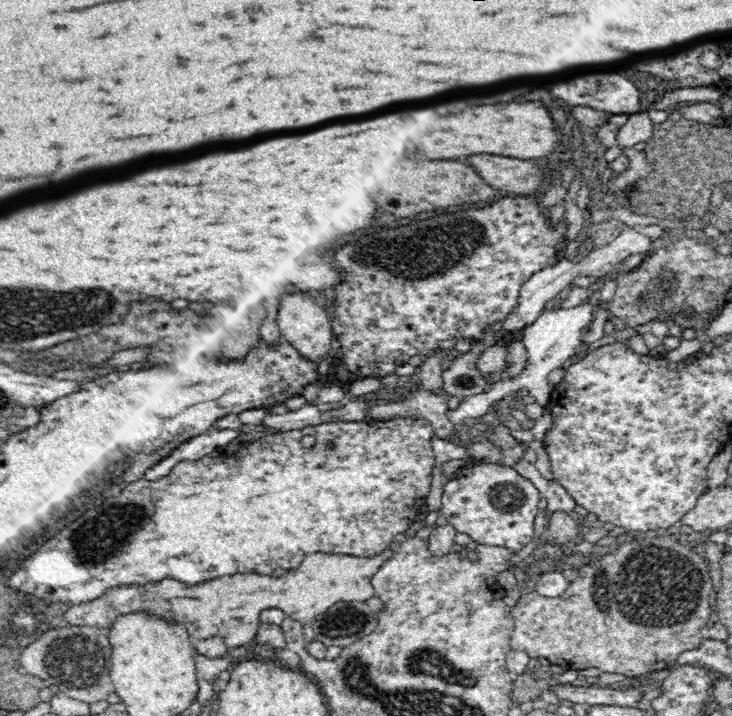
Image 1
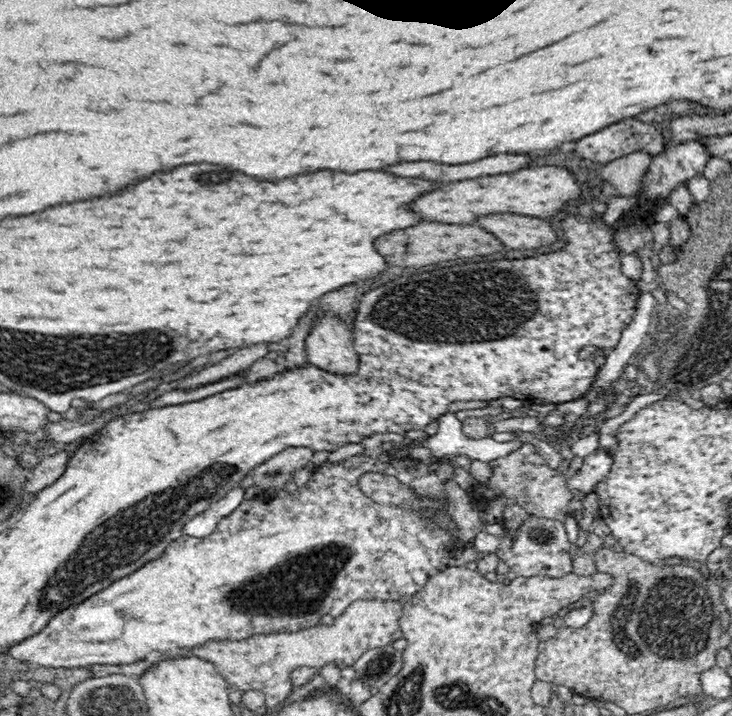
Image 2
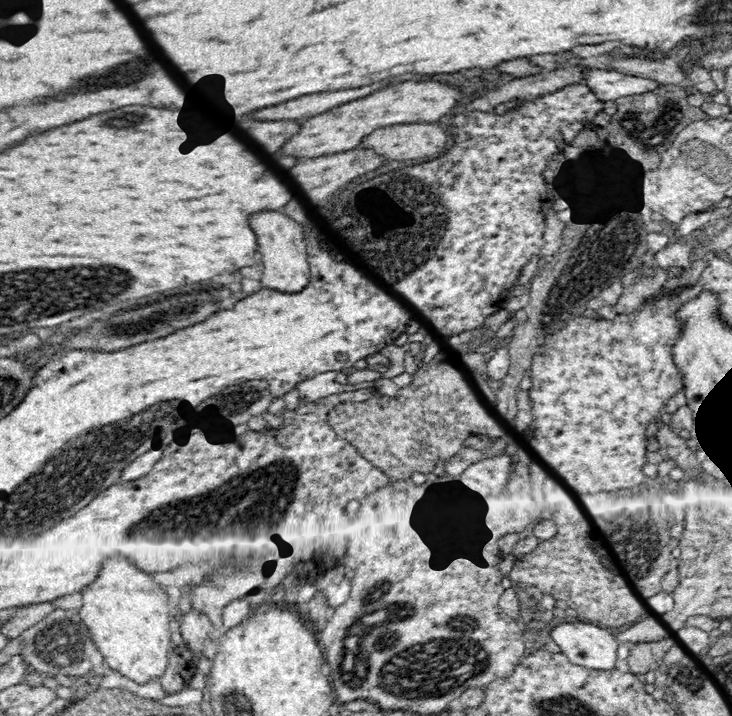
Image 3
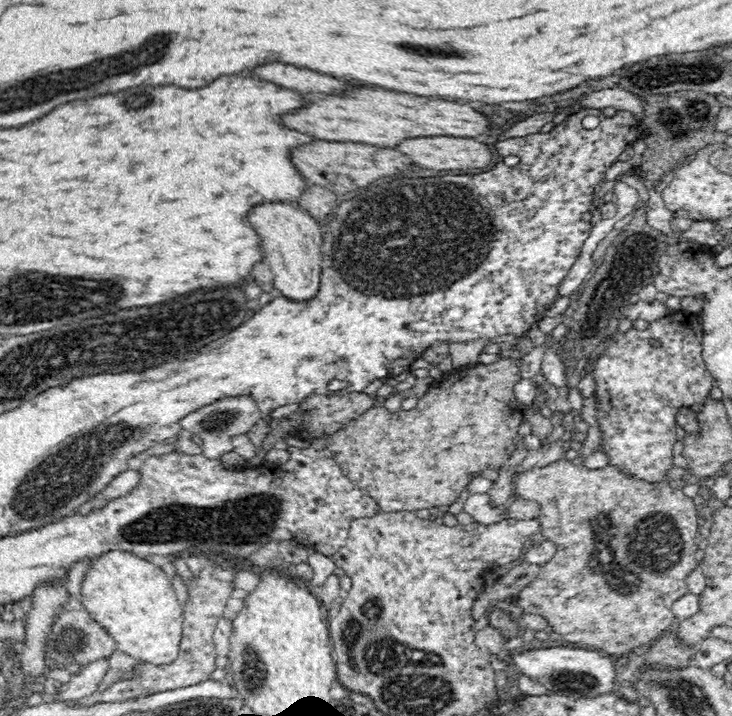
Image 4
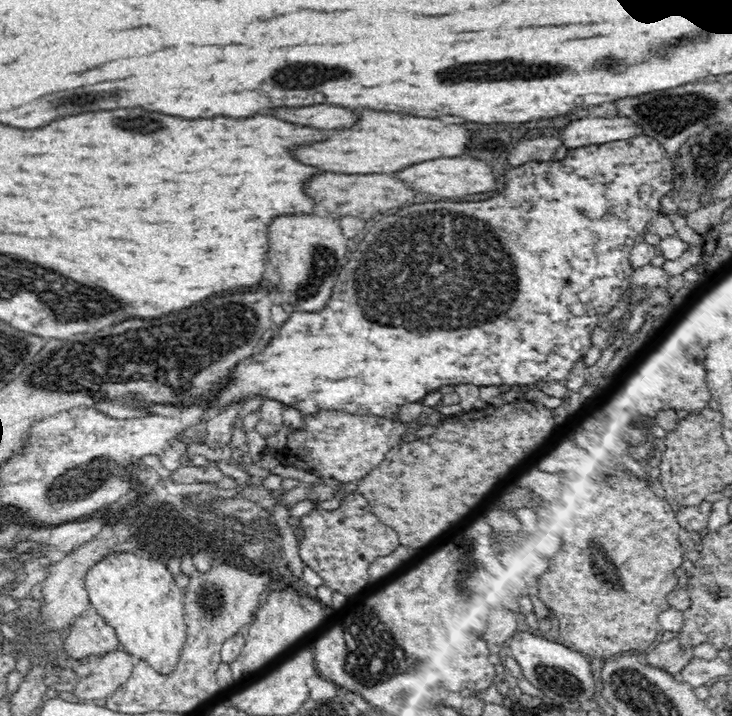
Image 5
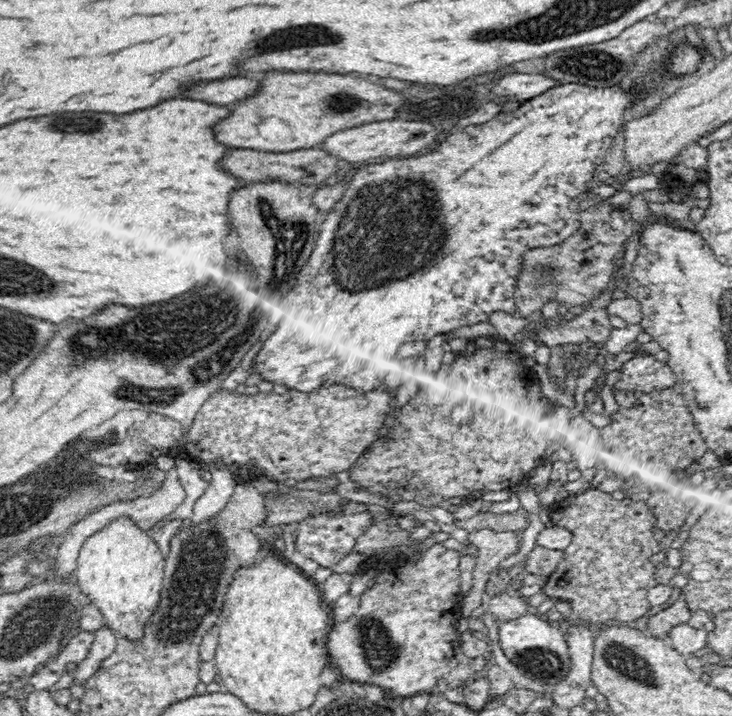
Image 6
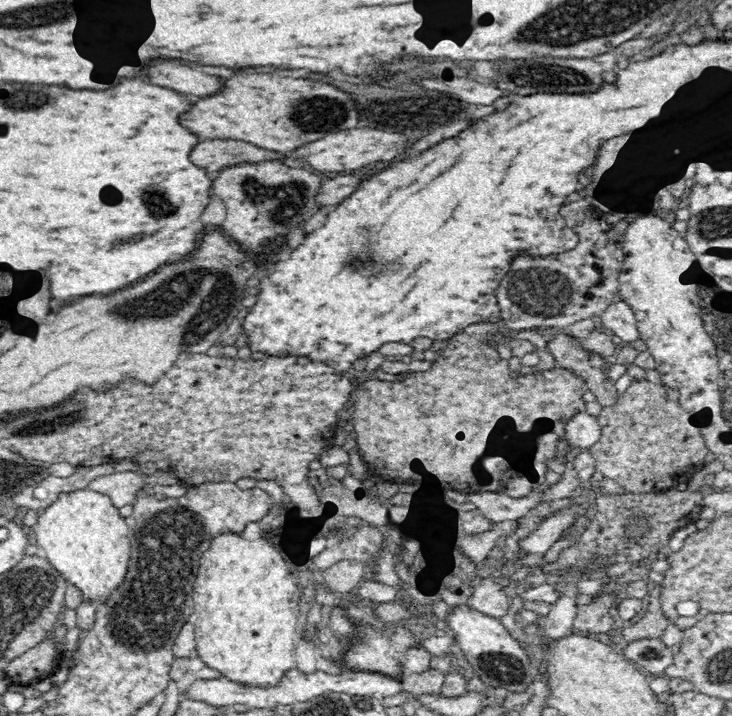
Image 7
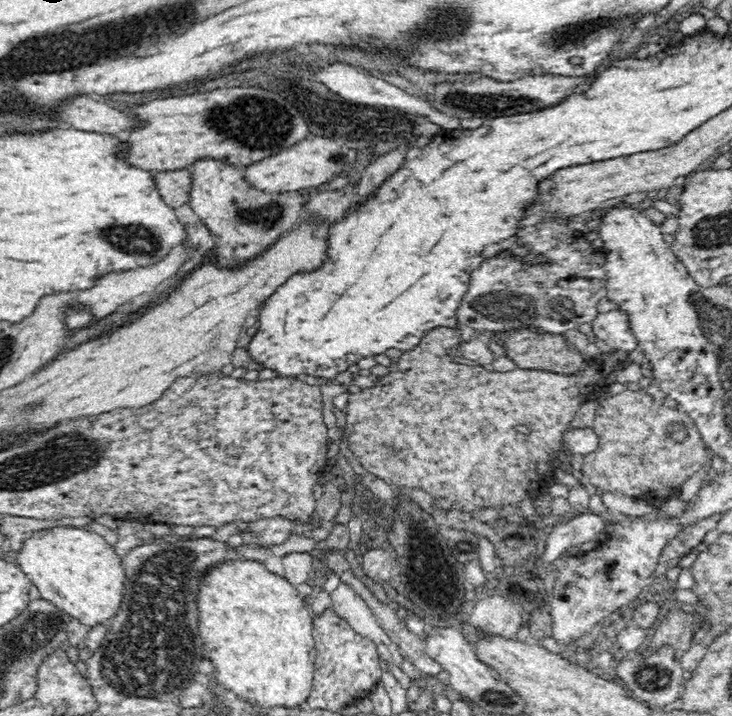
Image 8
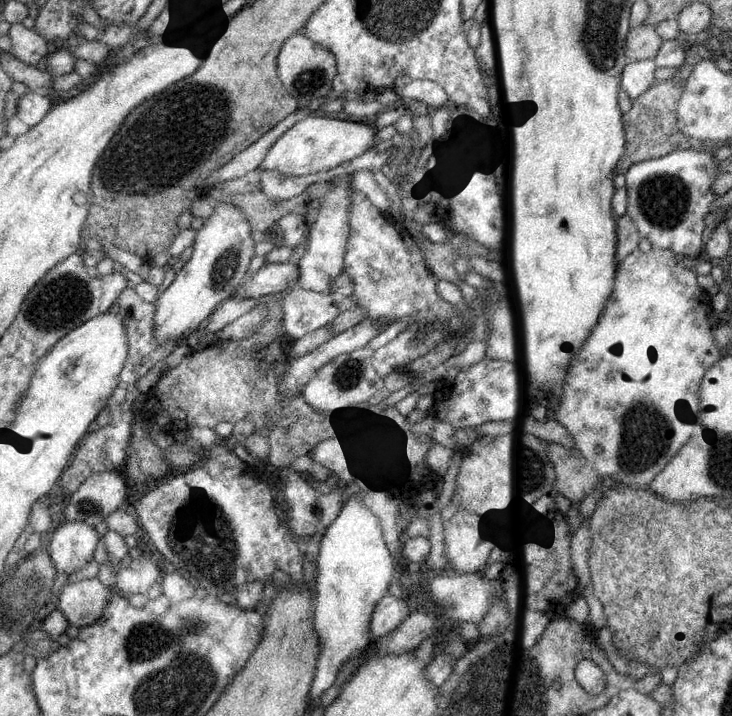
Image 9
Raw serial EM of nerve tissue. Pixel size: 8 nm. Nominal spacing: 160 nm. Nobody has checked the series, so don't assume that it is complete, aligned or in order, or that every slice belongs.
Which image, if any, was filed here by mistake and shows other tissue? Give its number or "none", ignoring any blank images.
9

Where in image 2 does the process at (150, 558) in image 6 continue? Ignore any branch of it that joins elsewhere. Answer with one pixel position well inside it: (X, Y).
(189, 710)

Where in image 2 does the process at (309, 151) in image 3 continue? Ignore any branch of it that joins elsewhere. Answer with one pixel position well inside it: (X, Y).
(541, 193)

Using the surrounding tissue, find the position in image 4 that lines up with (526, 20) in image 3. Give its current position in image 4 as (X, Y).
(583, 54)

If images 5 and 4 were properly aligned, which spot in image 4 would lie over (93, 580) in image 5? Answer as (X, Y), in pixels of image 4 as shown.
(78, 574)

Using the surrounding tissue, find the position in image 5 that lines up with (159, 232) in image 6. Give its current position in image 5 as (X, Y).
(192, 236)

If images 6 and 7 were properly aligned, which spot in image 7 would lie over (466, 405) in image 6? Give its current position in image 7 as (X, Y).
(430, 407)

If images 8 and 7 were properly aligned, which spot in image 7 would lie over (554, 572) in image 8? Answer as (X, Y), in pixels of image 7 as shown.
(555, 544)

